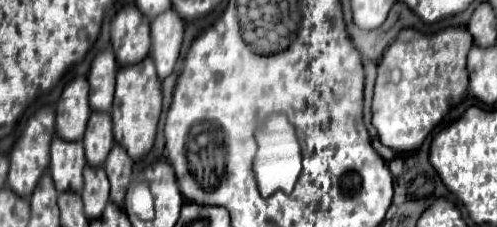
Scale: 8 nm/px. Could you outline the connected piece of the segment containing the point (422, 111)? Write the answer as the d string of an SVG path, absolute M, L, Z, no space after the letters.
M449 26L433 36L425 36L415 28L403 28L399 36L391 42L387 52L383 54L385 62L379 62L379 72L375 80L375 94L373 94L373 126L379 132L379 140L395 150L397 154L415 152L427 134L443 120L443 116L451 110L451 106L459 104L467 92L469 76L465 68L465 58L469 48L473 46L471 34L463 26Z

